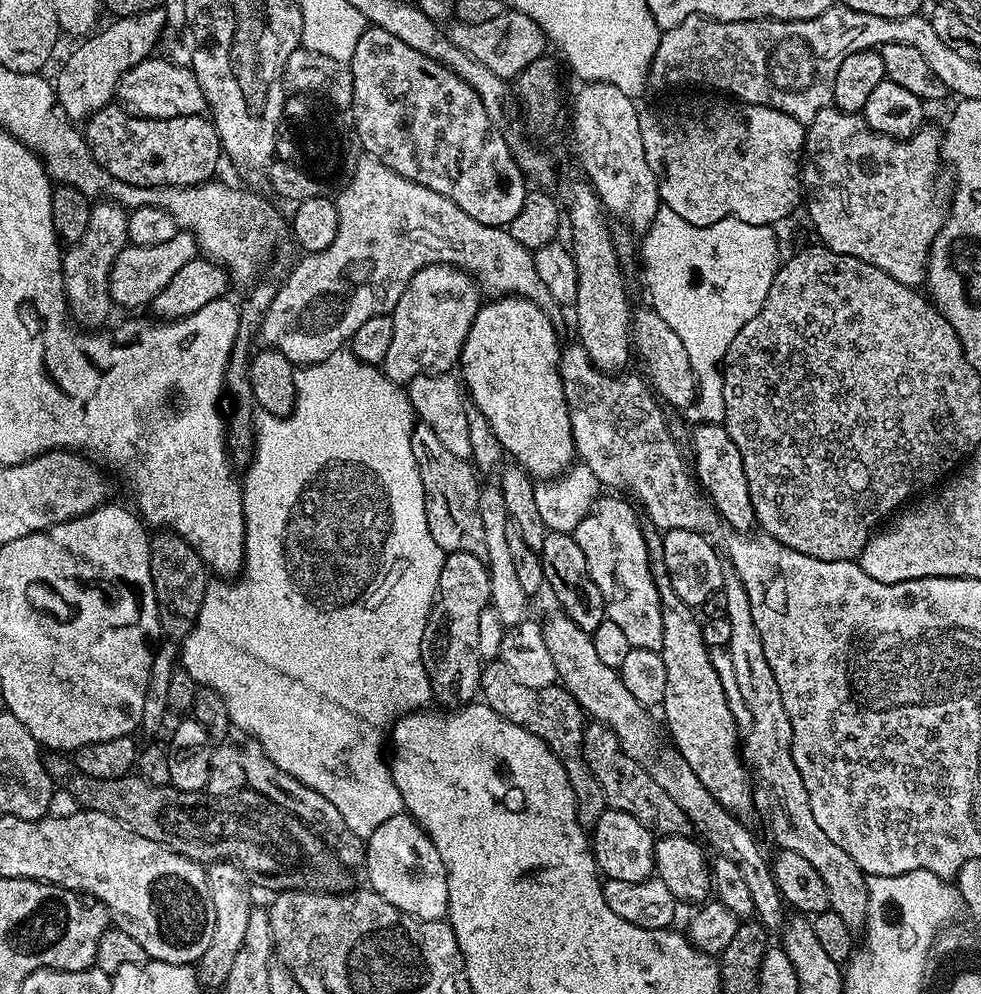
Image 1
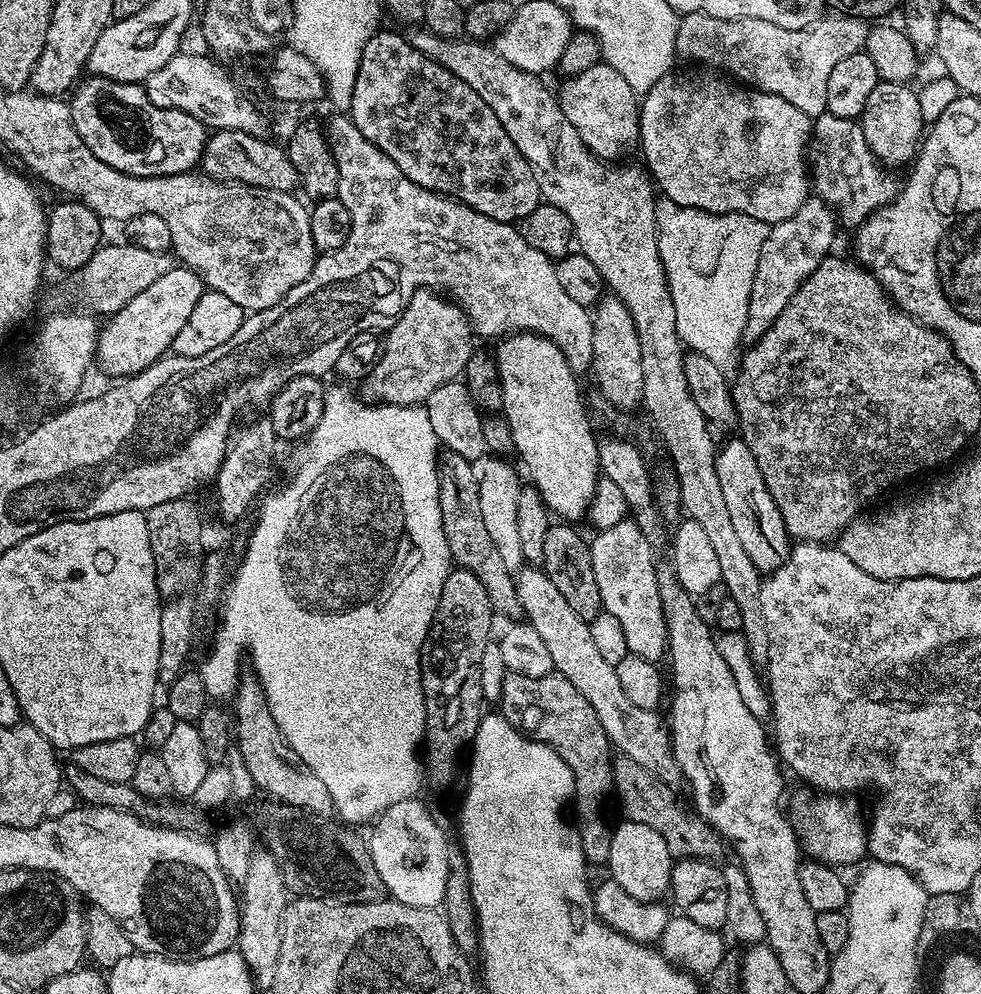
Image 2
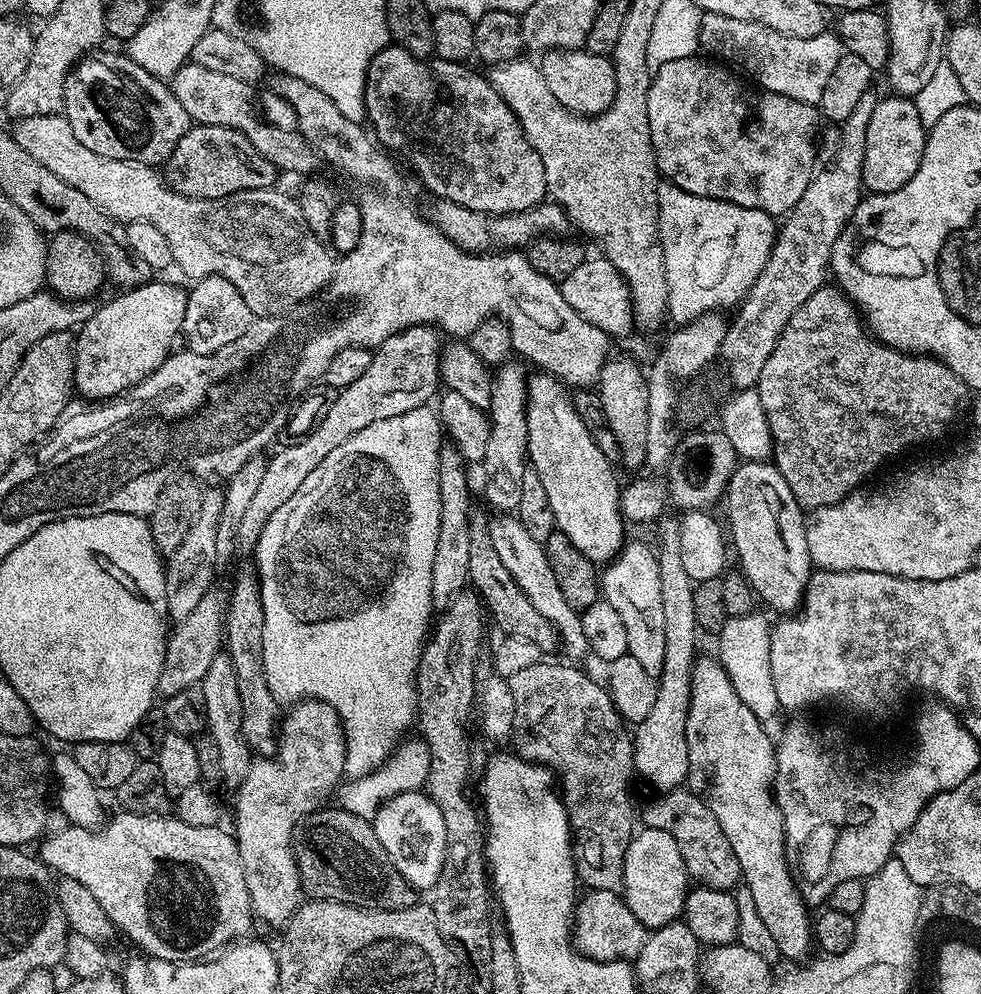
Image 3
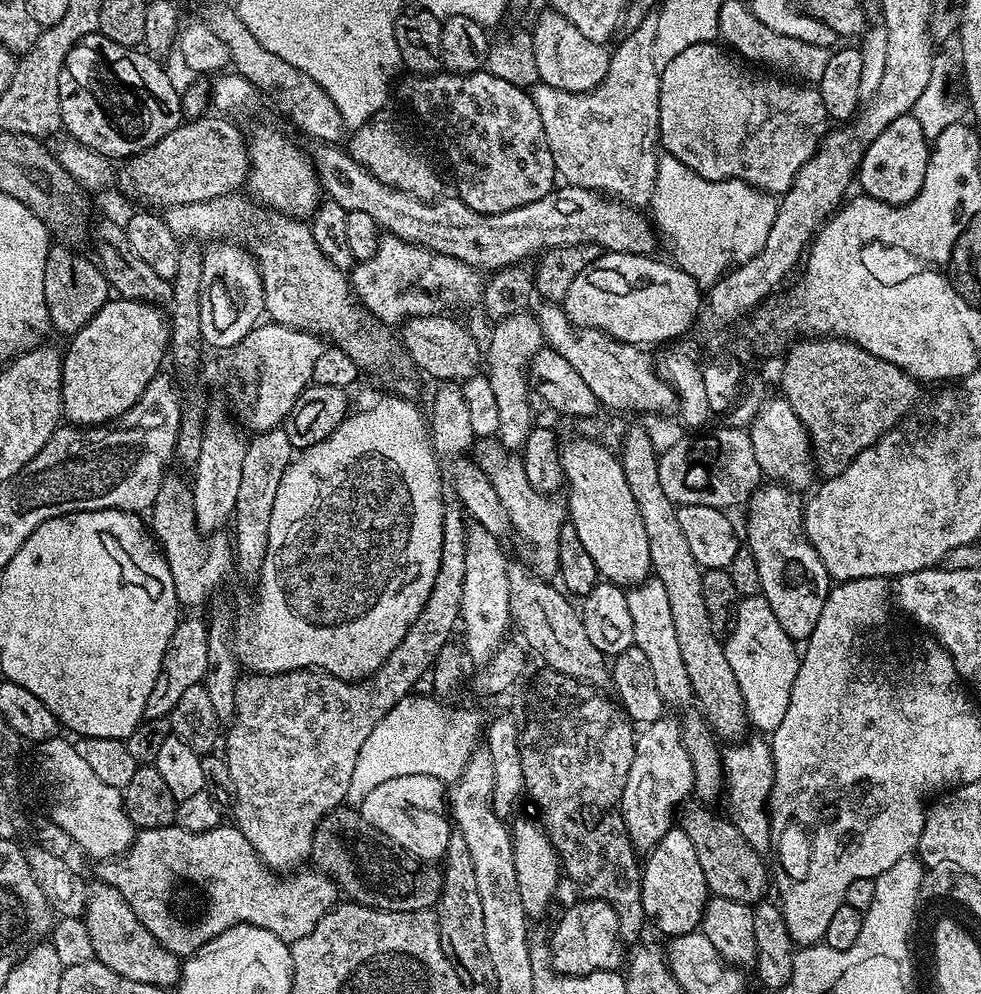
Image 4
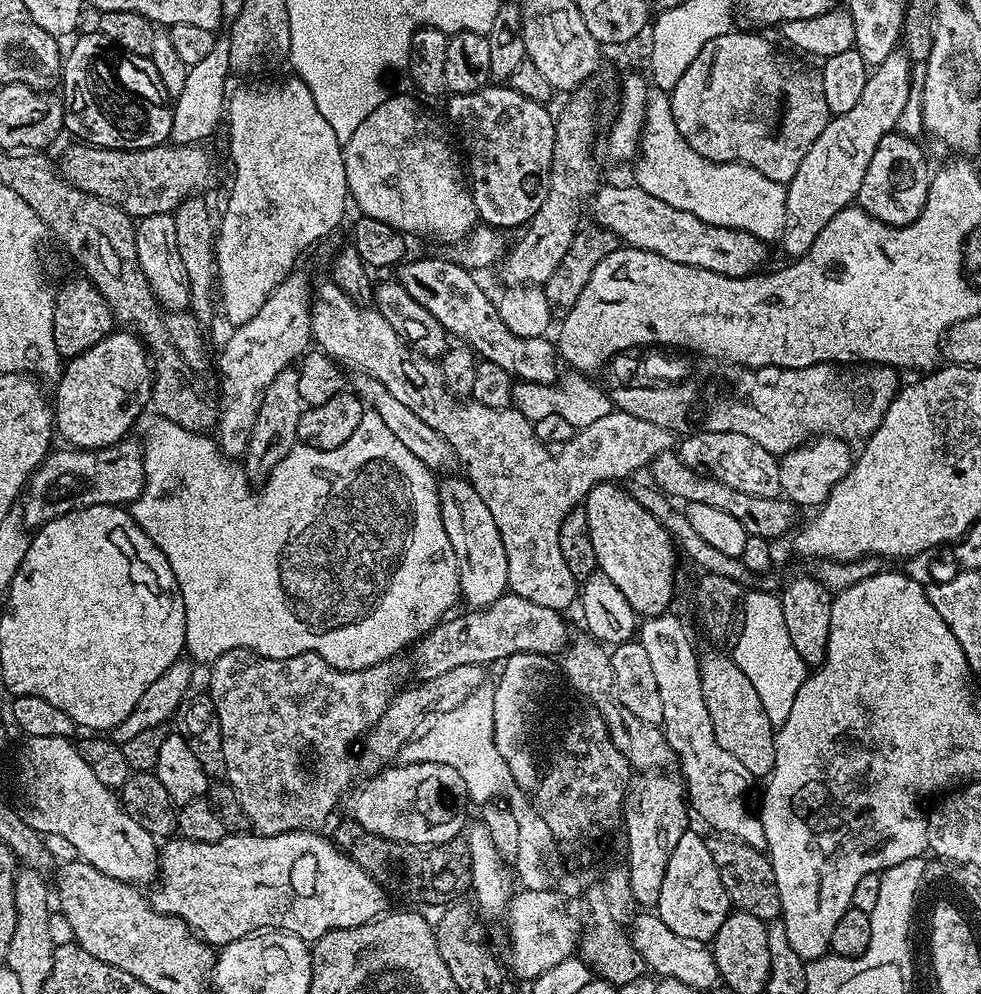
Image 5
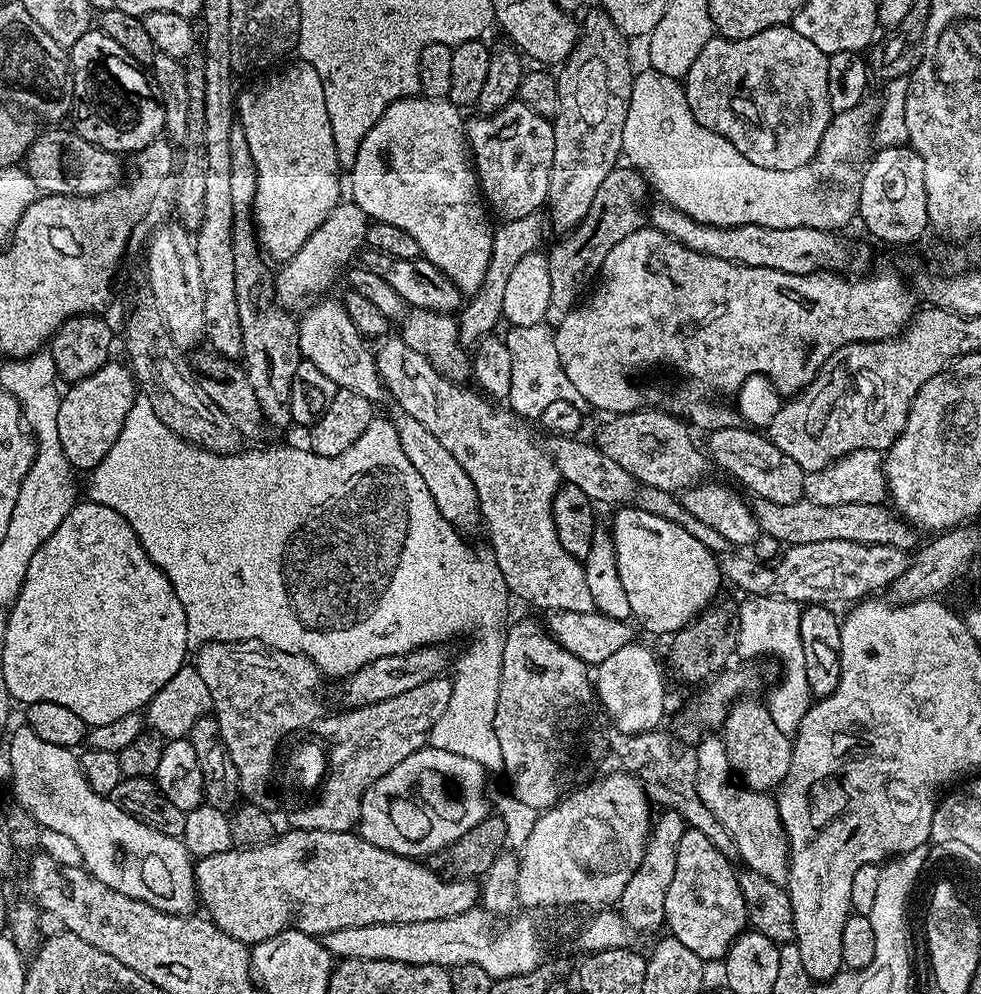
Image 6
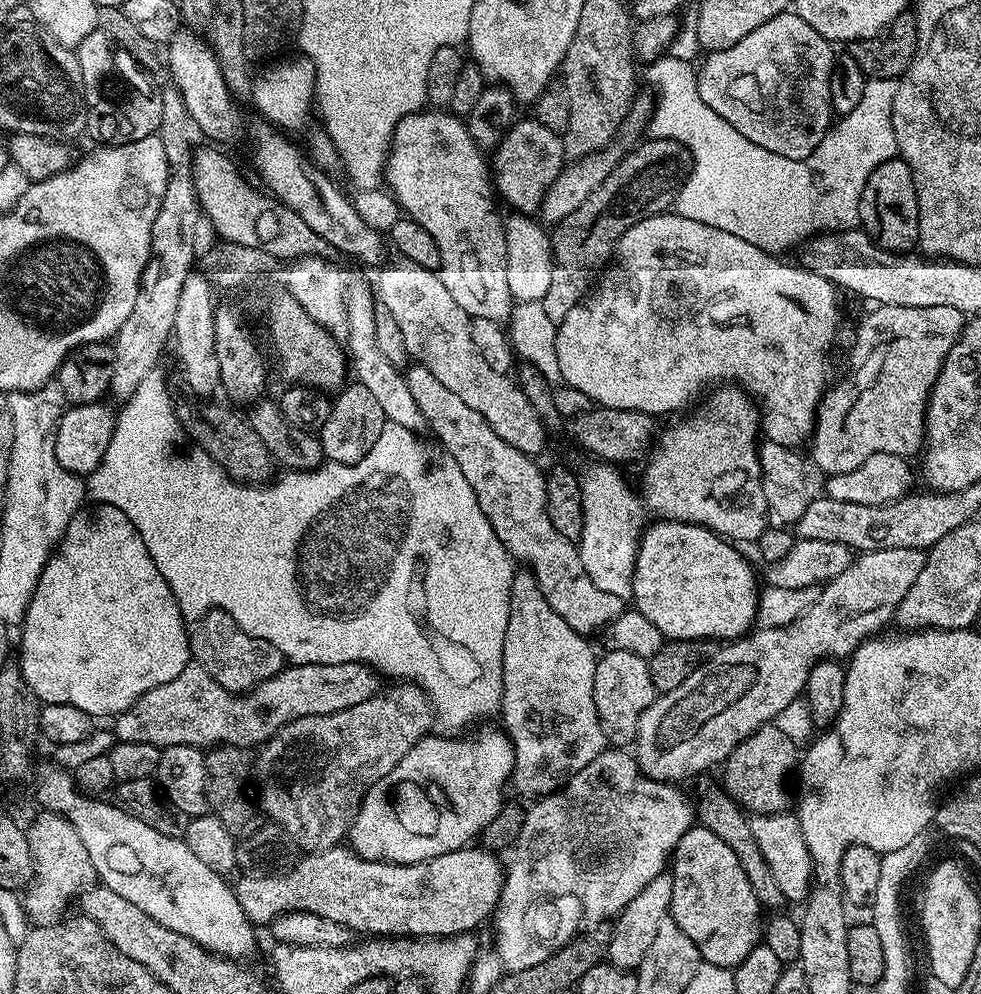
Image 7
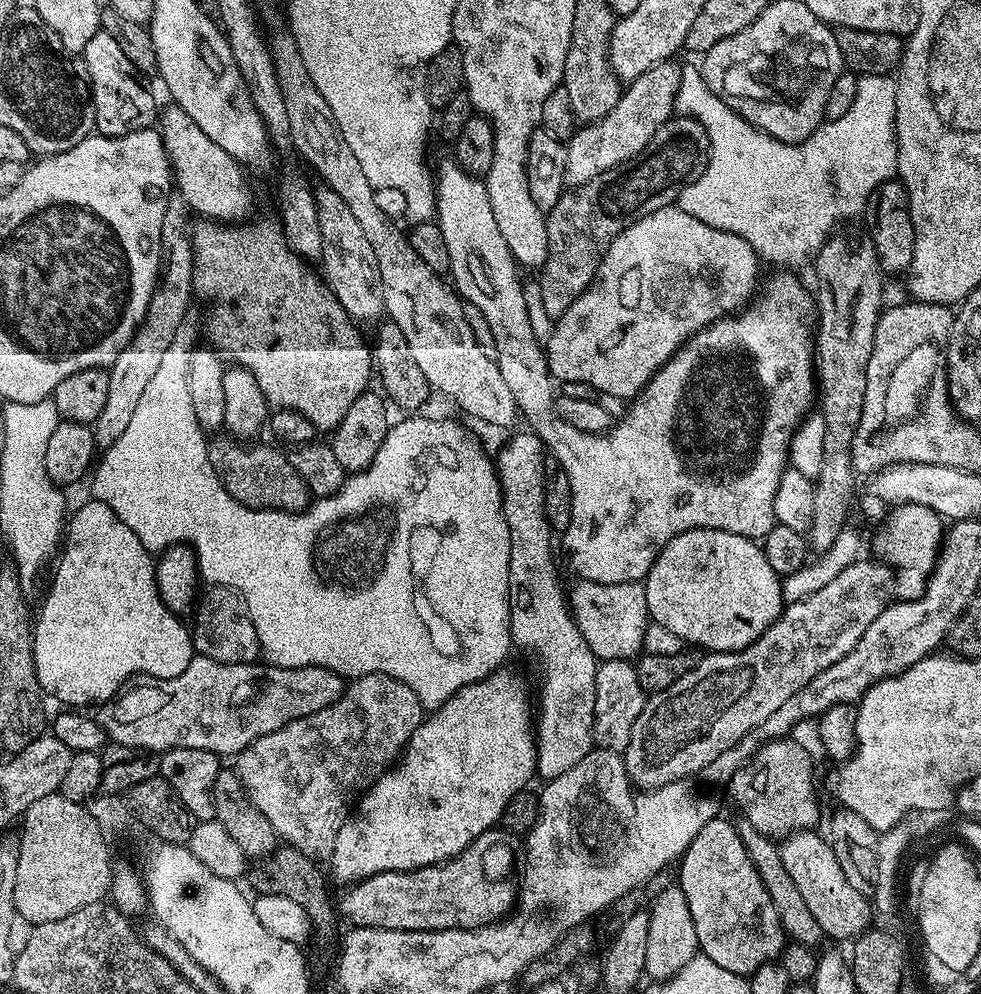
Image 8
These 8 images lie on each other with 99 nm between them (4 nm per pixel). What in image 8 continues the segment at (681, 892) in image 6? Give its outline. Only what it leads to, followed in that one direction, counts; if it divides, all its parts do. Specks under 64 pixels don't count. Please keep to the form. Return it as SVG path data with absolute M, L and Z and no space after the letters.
M717 818L698 830L698 838L690 842L678 861L678 886L690 902L690 918L694 918L694 934L698 934L699 951L710 962L718 962L730 974L751 977L763 964L781 959L786 947L784 927L742 846L735 823Z

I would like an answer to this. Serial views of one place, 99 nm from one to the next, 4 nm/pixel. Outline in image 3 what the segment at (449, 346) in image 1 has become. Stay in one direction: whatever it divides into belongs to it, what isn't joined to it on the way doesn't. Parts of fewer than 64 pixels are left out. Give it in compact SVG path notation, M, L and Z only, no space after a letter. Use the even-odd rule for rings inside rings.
M415 324L382 343L376 345L372 353L370 366L362 378L350 382L350 386L339 389L332 397L332 405L316 424L310 435L301 440L285 443L281 452L276 452L267 461L265 474L242 523L239 524L238 540L241 545L255 546L260 541L266 522L274 514L278 506L286 503L296 493L298 486L330 454L330 450L338 450L342 442L346 442L354 434L366 430L374 422L382 422L386 418L394 418L398 414L406 414L406 410L423 408L429 403L432 395L437 395L436 387L441 387L440 356L442 341L441 333L435 327L426 324ZM213 590L186 614L186 618L175 621L164 646L164 669L158 678L158 689L165 697L178 694L178 690L195 688L206 676L216 653L222 650L224 639L224 614L226 596Z

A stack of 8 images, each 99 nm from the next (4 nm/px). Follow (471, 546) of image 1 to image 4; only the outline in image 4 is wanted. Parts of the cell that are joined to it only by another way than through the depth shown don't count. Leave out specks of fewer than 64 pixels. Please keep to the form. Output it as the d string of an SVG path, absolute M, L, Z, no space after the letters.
M512 562L508 566L510 614L512 615L512 624L515 630L517 628L520 631L521 638L519 637L519 639L529 649L532 647L548 663L545 665L551 671L558 674L566 674L570 678L582 681L584 684L591 684L593 686L607 685L610 680L609 661L600 653L598 646L594 646L594 642L590 642L590 637L586 634L584 619L580 617L577 605L572 605L575 603L559 587L556 587L557 589L551 588L553 586L551 583L532 575L523 563L520 564Z

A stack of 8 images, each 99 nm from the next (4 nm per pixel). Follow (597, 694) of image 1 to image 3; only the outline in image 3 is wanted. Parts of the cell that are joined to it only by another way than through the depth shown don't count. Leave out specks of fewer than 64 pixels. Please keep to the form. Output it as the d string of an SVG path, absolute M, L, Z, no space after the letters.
M500 514L488 521L490 542L494 542L494 550L498 550L498 558L502 558L502 566L510 570L510 578L518 582L522 594L530 598L538 614L549 620L556 627L562 652L568 656L585 655L588 652L586 634L582 630L581 613L562 598L562 589L558 586L558 578L554 578L554 570L550 570L550 558L546 558L544 545L530 536L522 522L512 514Z

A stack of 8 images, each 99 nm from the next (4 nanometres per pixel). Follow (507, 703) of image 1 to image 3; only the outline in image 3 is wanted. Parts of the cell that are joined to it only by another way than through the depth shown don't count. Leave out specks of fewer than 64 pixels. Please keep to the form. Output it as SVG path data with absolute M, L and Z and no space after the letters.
M541 662L526 666L526 670L518 670L518 674L507 677L507 682L514 696L511 747L515 755L524 760L552 769L558 781L564 809L568 815L568 829L572 831L572 857L577 881L588 890L620 892L624 887L626 850L634 835L632 804L628 801L628 783L634 780L634 740L625 720L614 706L612 695L601 681L599 684L598 681L591 680L582 669L571 668L568 664Z

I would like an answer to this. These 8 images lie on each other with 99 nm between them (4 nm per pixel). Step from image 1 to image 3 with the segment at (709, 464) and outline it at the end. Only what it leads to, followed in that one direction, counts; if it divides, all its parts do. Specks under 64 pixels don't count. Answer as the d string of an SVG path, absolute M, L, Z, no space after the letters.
M746 460L737 463L734 474L728 483L728 490L726 493L726 501L728 500L728 526L726 522L726 532L730 537L731 547L734 549L734 556L740 559L738 564L739 571L743 572L745 578L750 582L750 586L756 591L759 603L761 605L769 604L774 611L780 612L776 614L791 614L800 605L804 603L804 591L808 588L808 579L812 577L814 565L810 558L810 546L806 546L806 530L808 529L806 523L805 509L800 507L800 503L794 498L794 490L790 490L790 486L786 486L786 478L782 478L782 474L776 469L775 463L768 460Z

